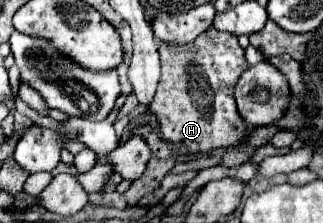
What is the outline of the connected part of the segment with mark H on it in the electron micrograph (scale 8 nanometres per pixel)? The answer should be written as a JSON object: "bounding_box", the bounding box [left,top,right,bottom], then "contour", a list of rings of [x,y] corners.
{"bounding_box":[150,28,250,156],"contour":[[[210,28],[200,34],[194,44],[168,46],[160,42],[162,76],[150,110],[156,114],[162,138],[174,144],[172,156],[184,152],[210,152],[214,148],[232,148],[250,136],[248,124],[242,120],[234,100],[234,84],[248,68],[244,50],[230,32]]]}

